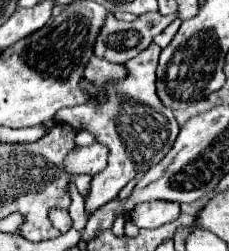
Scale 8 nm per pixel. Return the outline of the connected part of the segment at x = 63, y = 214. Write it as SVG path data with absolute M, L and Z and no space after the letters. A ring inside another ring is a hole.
M52 211L52 225L60 231L60 233L66 233L70 227L72 227L72 219L68 215L68 211Z

